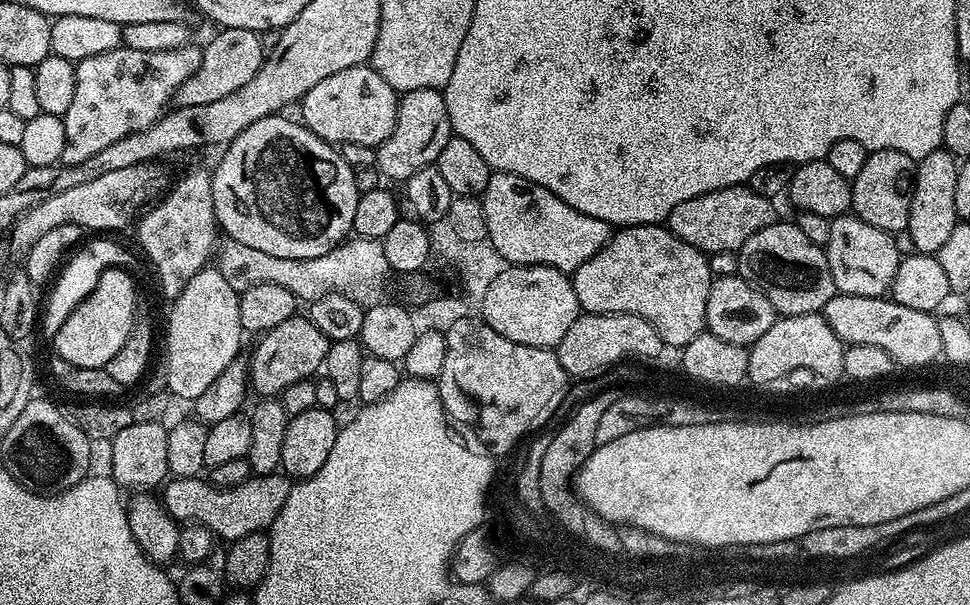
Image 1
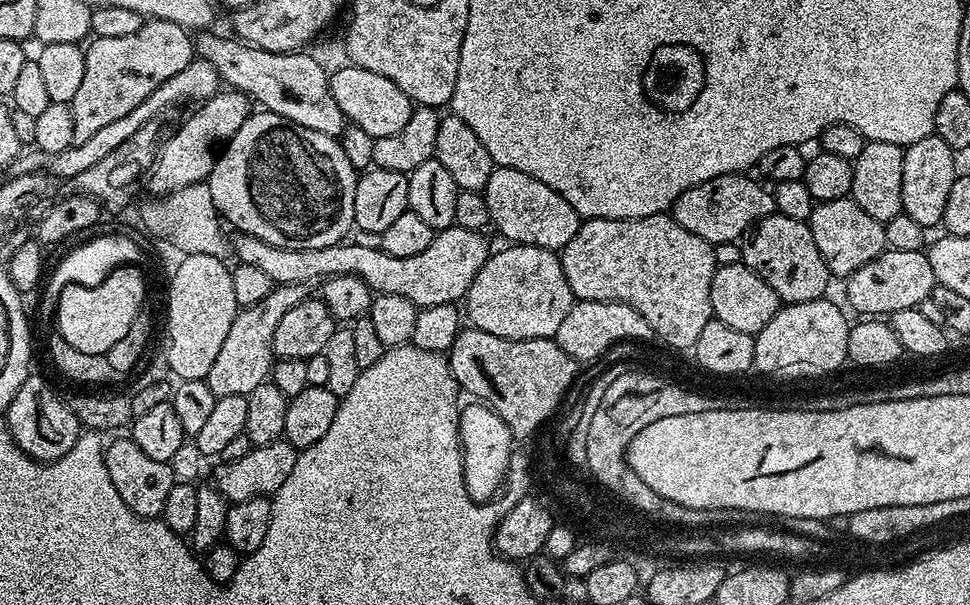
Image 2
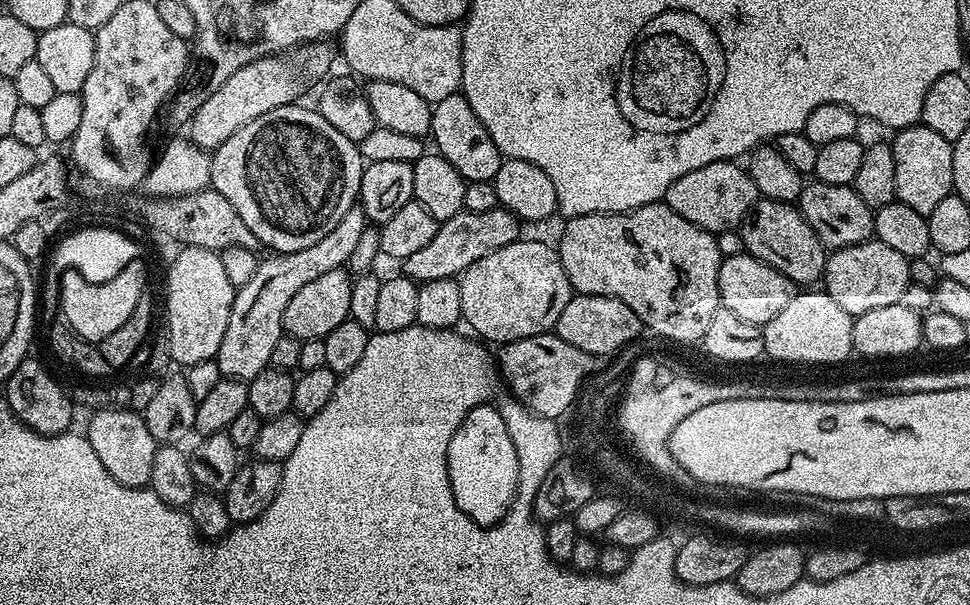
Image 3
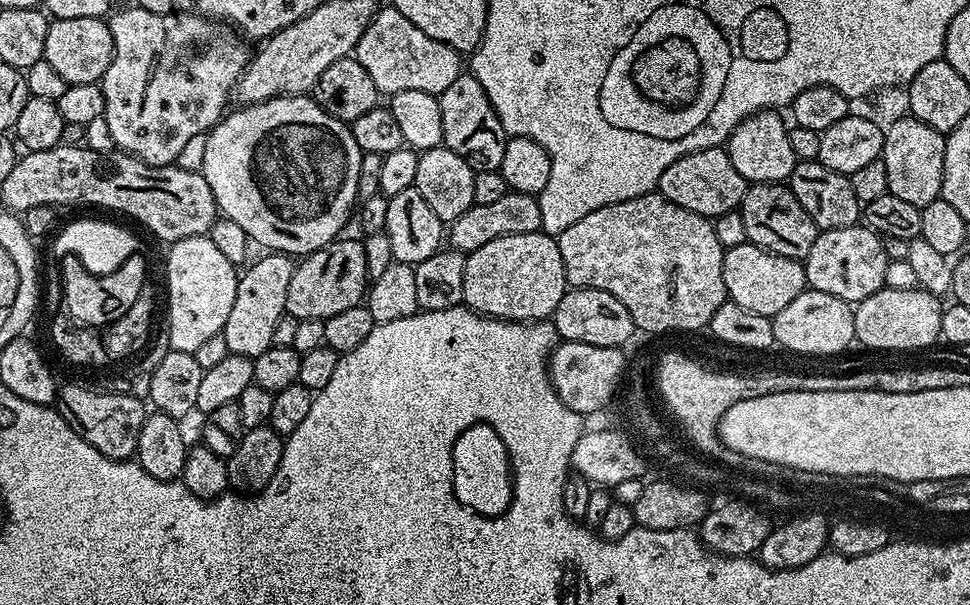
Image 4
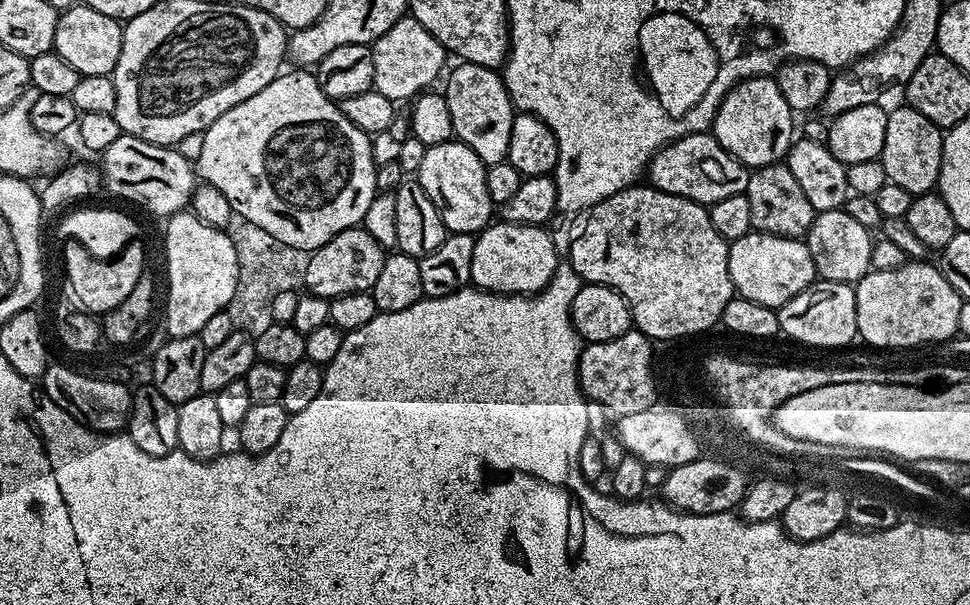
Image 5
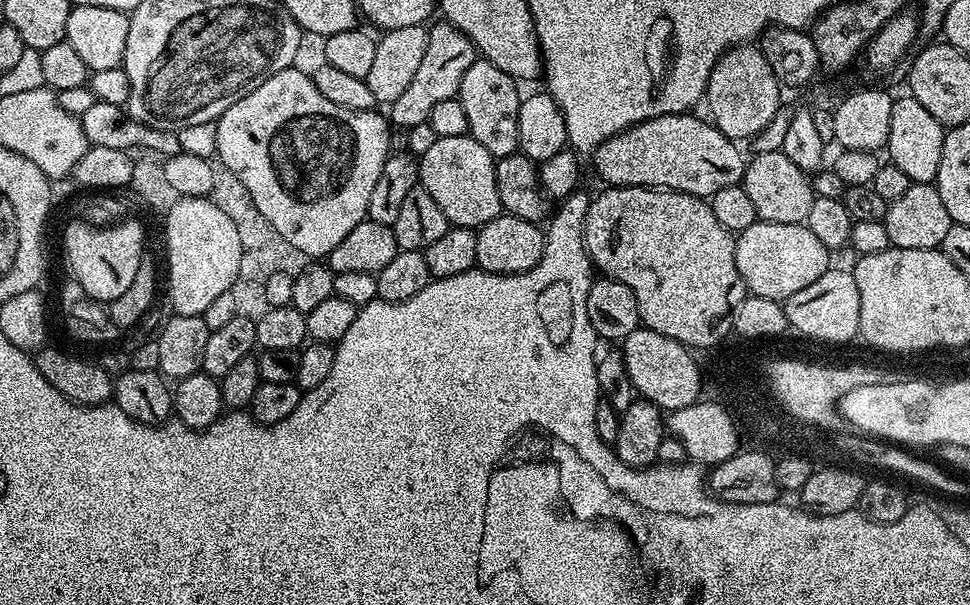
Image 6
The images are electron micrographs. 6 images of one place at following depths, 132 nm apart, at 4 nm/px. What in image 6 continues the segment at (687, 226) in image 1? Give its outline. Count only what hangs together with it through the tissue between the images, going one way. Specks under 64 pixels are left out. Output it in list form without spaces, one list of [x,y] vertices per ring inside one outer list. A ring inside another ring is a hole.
[[[696,114],[655,116],[602,142],[591,153],[590,159],[597,174],[605,180],[603,183],[613,188],[659,188],[710,198],[722,190],[722,186],[734,186],[743,181],[746,156],[740,153],[741,145],[737,141],[729,140],[715,124],[704,120],[699,120]]]

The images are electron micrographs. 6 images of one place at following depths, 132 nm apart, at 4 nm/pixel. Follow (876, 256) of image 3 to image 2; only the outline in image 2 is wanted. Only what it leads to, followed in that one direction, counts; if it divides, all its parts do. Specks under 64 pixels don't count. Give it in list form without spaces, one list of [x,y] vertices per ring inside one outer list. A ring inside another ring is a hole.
[[[886,250],[878,258],[874,258],[872,262],[866,262],[866,266],[862,266],[862,270],[854,270],[852,276],[847,277],[846,284],[848,284],[848,304],[847,307],[854,311],[860,312],[856,314],[863,314],[868,318],[884,318],[893,312],[898,310],[906,310],[907,308],[918,308],[919,304],[923,302],[924,299],[928,298],[931,294],[931,290],[935,287],[936,278],[934,276],[933,270],[930,268],[930,262],[928,261],[927,255],[923,251],[915,252],[914,250]]]

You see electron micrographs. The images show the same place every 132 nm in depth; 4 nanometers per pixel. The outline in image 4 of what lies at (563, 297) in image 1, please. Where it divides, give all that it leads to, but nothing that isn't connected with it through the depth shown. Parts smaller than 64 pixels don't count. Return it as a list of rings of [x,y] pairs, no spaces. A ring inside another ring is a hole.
[[[547,231],[527,232],[526,234],[502,234],[502,238],[493,238],[491,242],[486,242],[482,246],[471,249],[466,262],[466,286],[464,287],[464,300],[473,304],[482,312],[492,312],[505,317],[532,317],[555,313],[558,302],[562,302],[564,293],[568,291],[570,285],[566,278],[566,270],[562,266],[562,250],[560,241],[555,235],[547,236]]]

